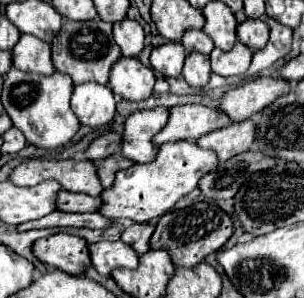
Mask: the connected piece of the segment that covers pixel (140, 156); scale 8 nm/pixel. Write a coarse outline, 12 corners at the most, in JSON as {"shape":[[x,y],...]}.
{"shape":[[169,109],[135,111],[125,121],[121,155],[149,163],[153,135]]}

